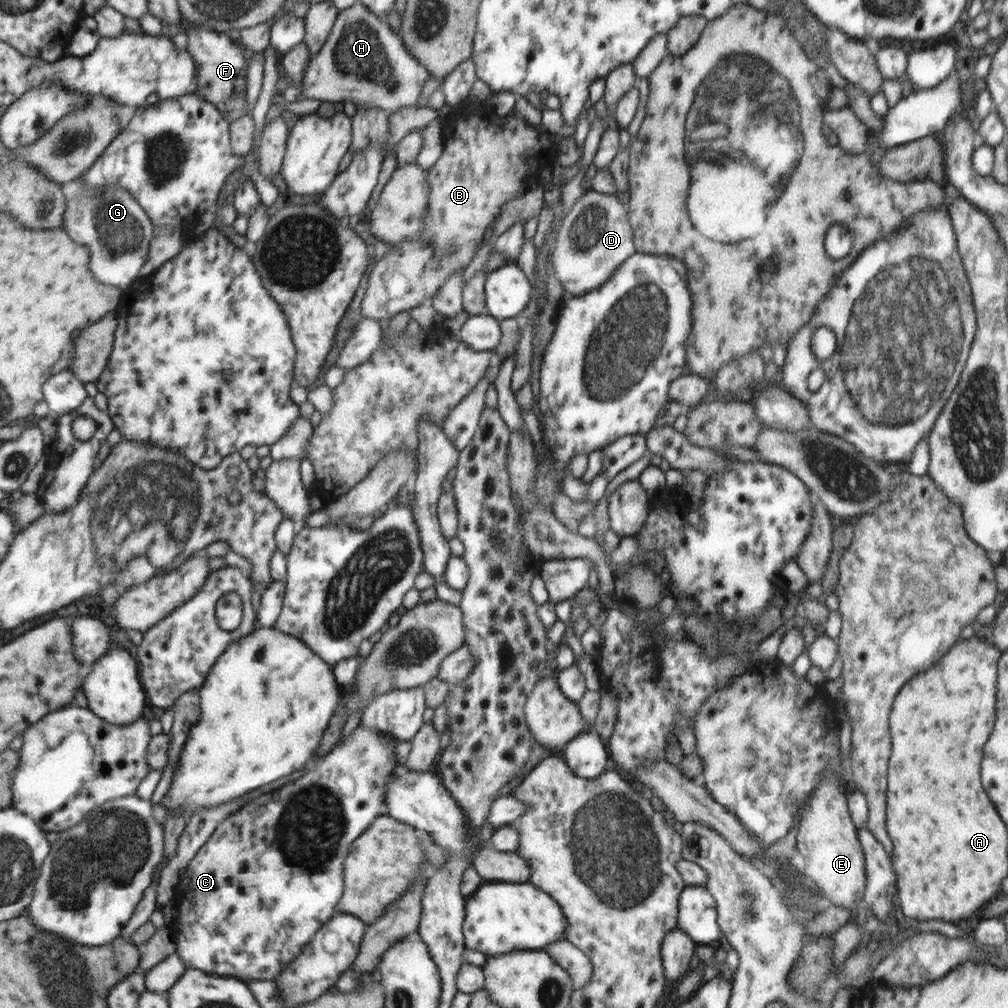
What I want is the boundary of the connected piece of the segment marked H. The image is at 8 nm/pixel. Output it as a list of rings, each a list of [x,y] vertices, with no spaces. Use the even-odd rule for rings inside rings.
[[[355,2],[347,10],[340,11],[333,31],[327,42],[306,70],[304,81],[299,86],[300,100],[320,100],[330,103],[344,103],[346,100],[363,109],[380,109],[387,114],[412,107],[419,97],[423,83],[429,78],[425,66],[421,66],[404,47],[402,39],[393,33],[385,20],[369,12],[360,2]]]

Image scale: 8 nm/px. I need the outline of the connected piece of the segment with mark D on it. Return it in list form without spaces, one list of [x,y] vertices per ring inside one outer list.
[[[593,190],[584,192],[561,220],[549,264],[553,276],[559,280],[565,296],[581,296],[604,284],[617,268],[632,254],[637,254],[633,239],[633,223],[629,222],[629,202],[621,202],[616,194],[603,194]]]

